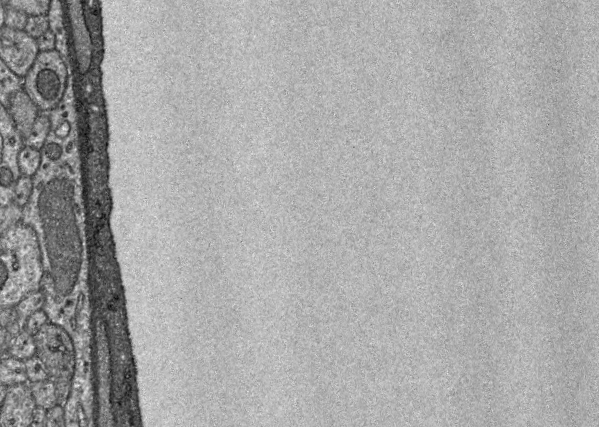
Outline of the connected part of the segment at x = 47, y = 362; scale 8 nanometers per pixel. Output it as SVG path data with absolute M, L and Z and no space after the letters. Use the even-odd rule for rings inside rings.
M52 323L43 324L33 334L35 355L53 381L68 381L74 372L74 349L68 334Z

